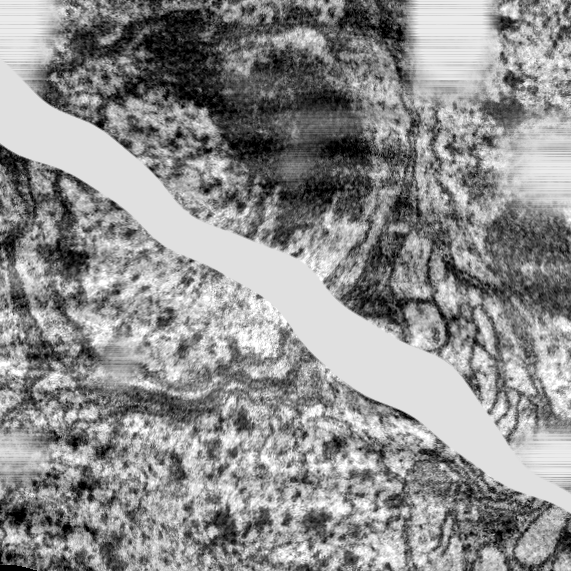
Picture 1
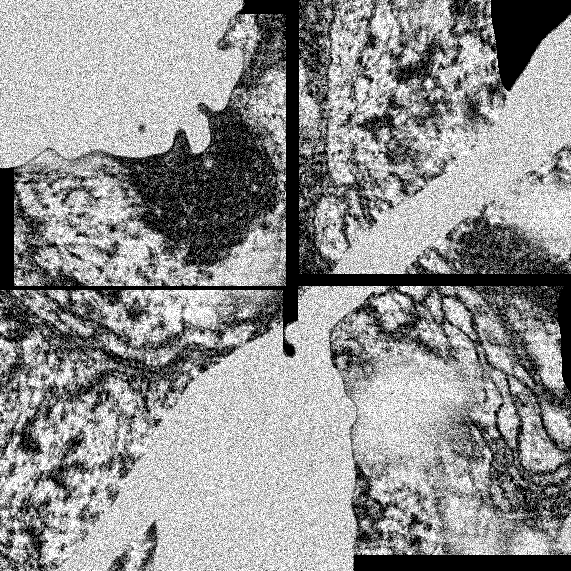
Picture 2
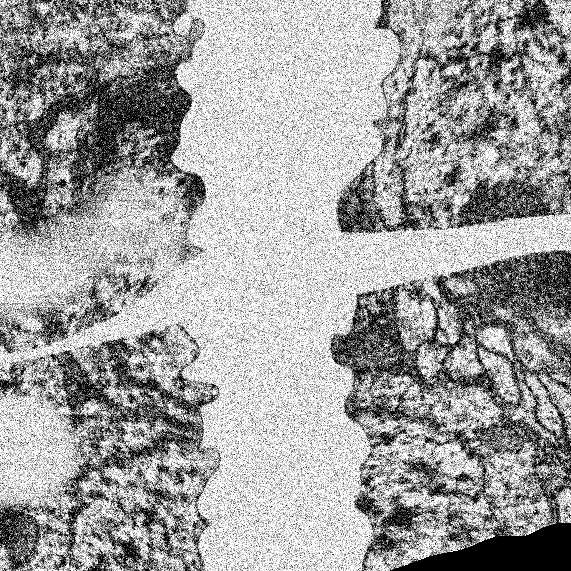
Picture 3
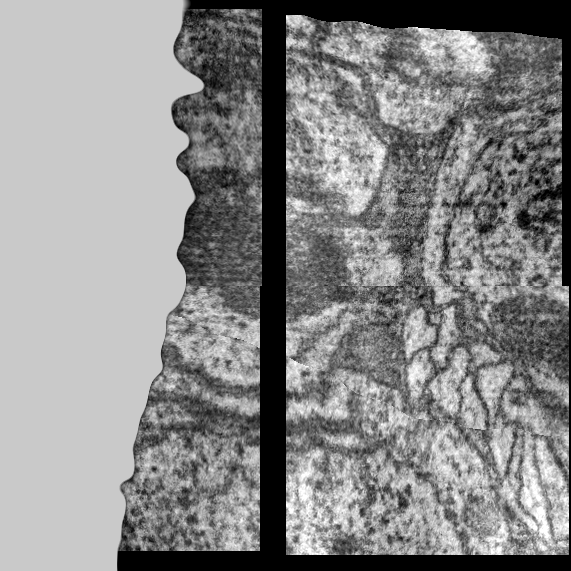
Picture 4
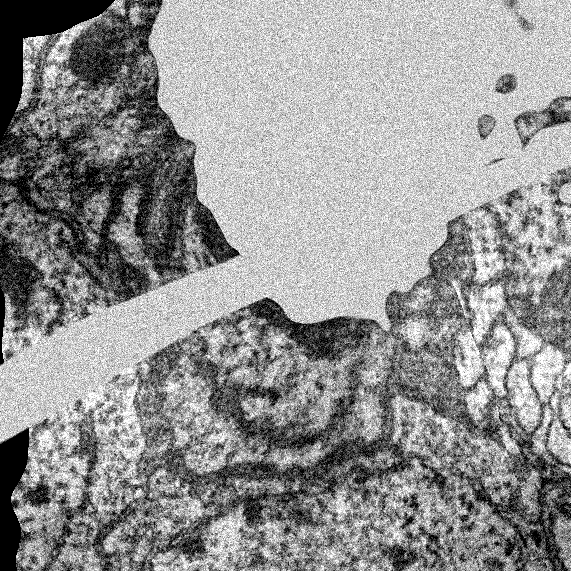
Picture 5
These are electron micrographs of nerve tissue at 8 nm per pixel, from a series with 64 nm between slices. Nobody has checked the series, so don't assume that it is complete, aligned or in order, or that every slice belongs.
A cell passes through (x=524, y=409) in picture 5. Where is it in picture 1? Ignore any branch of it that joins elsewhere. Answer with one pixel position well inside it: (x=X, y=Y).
(x=485, y=379)

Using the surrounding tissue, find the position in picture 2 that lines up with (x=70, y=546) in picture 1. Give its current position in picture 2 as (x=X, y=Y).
(x=41, y=554)

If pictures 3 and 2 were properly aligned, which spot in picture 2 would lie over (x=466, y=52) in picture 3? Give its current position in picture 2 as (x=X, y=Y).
(x=407, y=44)

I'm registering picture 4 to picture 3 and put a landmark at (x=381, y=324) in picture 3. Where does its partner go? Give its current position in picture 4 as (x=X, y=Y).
(x=392, y=330)

